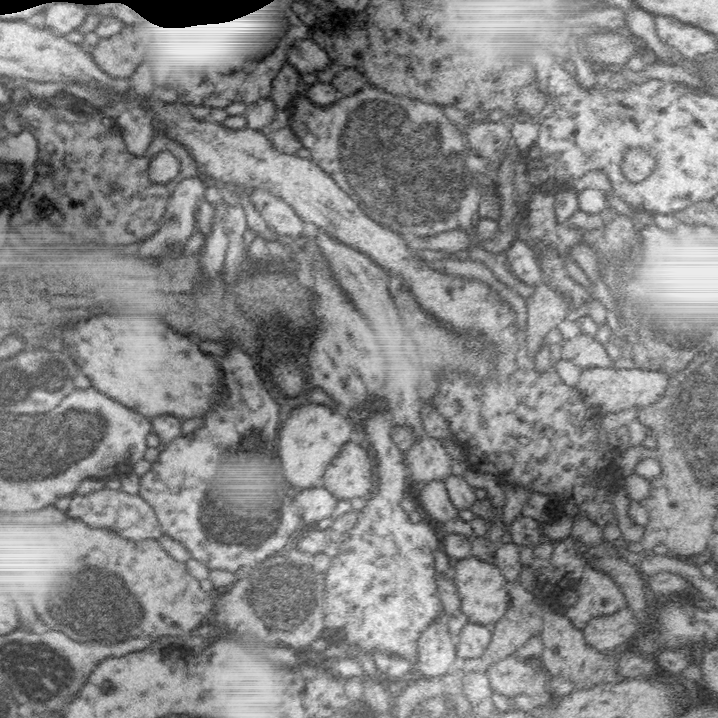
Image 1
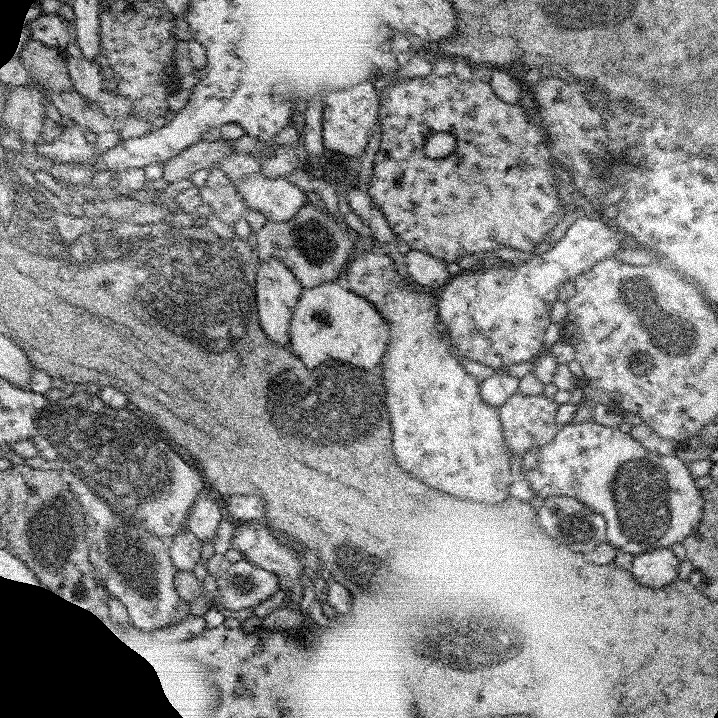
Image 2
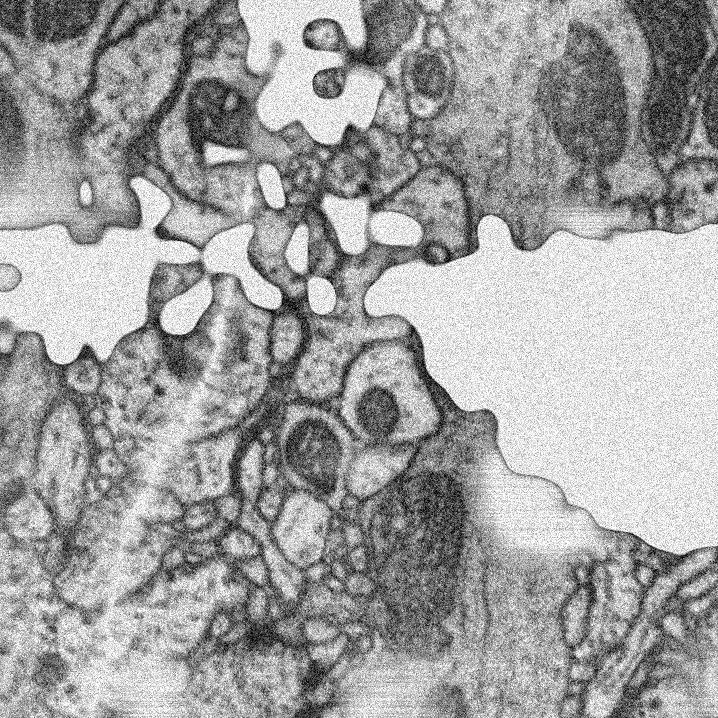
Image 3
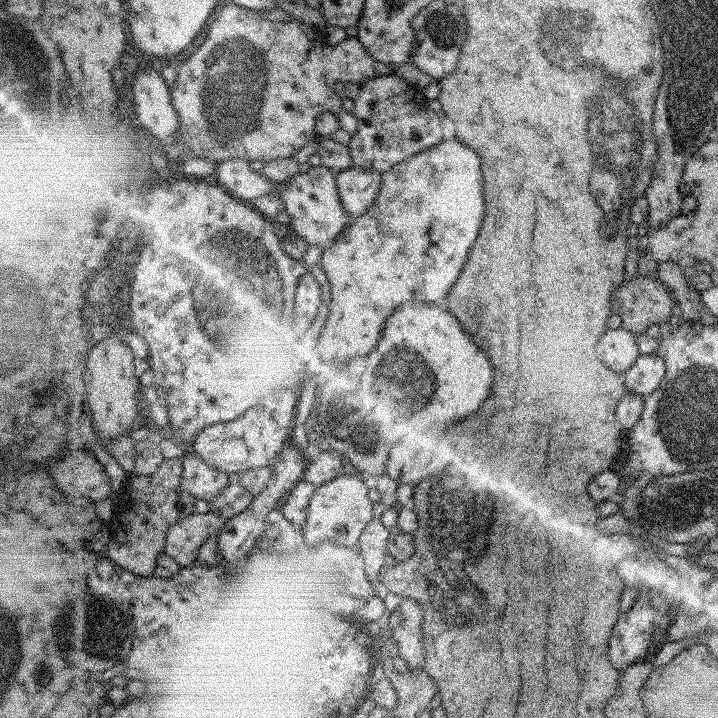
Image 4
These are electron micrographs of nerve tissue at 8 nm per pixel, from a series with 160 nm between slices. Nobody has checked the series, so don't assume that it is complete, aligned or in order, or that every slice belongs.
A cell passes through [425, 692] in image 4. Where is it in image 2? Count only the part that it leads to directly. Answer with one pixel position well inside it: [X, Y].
[23, 107]

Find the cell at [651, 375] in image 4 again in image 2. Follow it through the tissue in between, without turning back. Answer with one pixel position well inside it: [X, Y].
[184, 547]

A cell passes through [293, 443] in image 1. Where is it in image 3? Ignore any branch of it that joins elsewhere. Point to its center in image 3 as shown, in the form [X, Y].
[386, 400]

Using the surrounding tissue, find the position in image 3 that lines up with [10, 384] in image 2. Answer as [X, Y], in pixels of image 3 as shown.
[593, 604]

